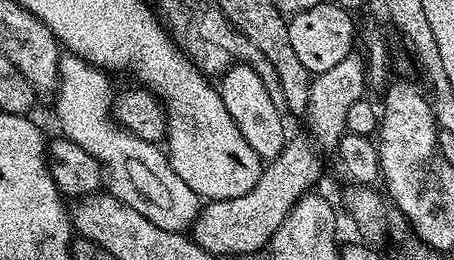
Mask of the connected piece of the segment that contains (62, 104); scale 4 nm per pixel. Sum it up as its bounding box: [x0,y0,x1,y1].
[53,52,199,231]

